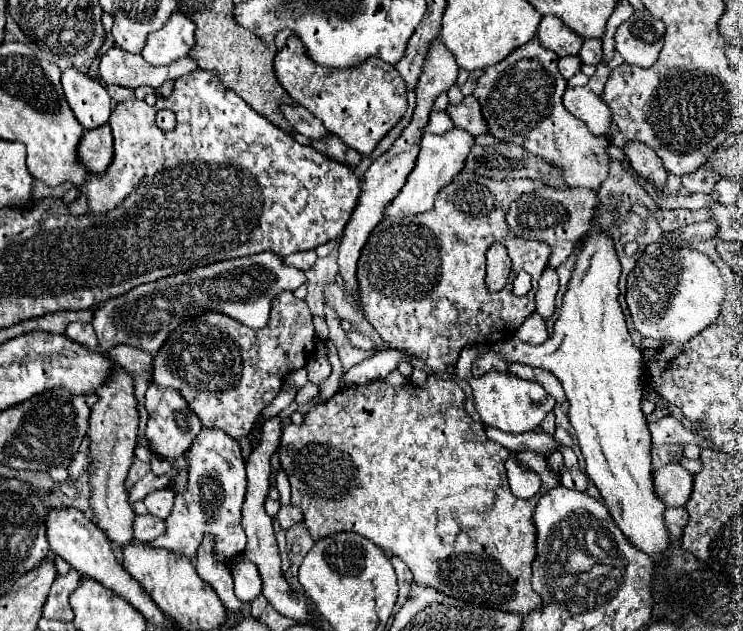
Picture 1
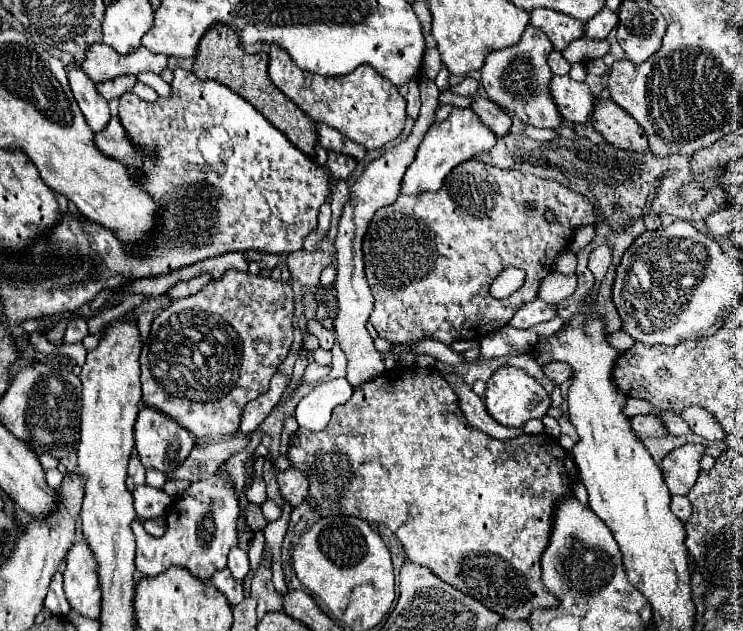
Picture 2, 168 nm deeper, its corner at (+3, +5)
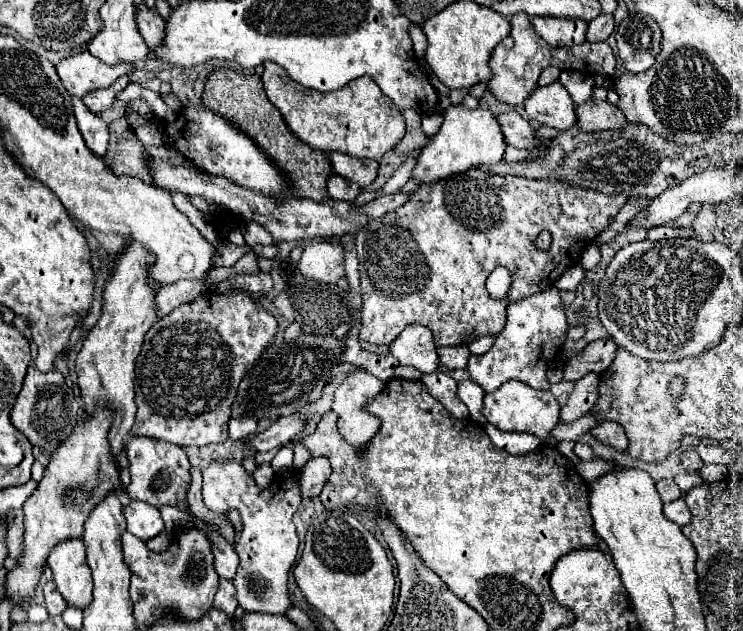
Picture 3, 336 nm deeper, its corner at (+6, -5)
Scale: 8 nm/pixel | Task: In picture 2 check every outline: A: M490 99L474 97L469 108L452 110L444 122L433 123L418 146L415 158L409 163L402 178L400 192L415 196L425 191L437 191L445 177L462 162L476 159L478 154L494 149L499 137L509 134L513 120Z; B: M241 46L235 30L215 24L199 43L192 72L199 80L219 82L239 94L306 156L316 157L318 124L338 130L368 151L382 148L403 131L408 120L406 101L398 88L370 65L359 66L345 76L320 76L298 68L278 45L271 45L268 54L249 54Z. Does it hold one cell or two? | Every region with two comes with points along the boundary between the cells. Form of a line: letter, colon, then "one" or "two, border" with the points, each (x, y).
A: two, border (470, 107), (483, 122), (498, 137)
B: two, border (268, 54), (268, 77), (296, 105), (318, 123)

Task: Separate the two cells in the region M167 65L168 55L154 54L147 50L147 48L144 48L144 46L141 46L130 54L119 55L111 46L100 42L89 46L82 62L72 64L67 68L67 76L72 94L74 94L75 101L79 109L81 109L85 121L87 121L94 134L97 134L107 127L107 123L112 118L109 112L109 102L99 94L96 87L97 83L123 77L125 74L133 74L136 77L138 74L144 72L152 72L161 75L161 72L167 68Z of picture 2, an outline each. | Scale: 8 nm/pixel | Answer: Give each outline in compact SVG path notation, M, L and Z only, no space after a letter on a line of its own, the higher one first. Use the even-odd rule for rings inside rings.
M104 42L92 44L85 52L85 58L77 66L91 78L95 85L125 74L138 76L144 72L161 75L167 68L168 55L154 54L141 46L134 52L119 55Z
M72 64L67 68L67 76L72 94L85 121L94 134L102 132L112 118L109 102L99 94L95 82L88 78L88 75L77 64Z

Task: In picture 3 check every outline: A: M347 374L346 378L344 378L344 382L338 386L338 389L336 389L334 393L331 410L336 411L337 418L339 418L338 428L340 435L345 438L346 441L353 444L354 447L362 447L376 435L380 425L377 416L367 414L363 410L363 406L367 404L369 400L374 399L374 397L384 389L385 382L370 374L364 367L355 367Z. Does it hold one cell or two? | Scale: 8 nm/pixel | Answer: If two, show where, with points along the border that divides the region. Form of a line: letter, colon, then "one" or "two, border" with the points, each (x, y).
A: one

